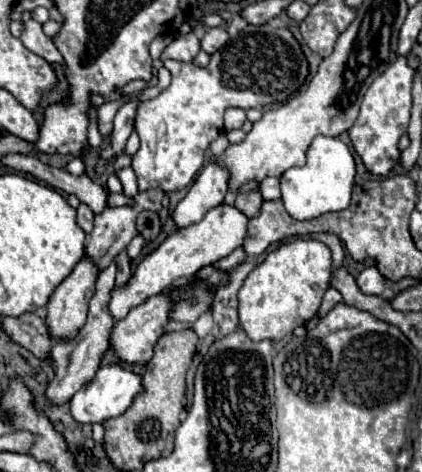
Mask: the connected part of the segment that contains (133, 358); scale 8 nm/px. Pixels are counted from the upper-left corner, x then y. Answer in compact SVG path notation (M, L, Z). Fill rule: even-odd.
M159 293L149 297L145 303L133 307L125 319L117 321L111 335L111 347L125 363L149 361L153 357L153 347L161 335L165 335L165 327L169 323L169 293Z

